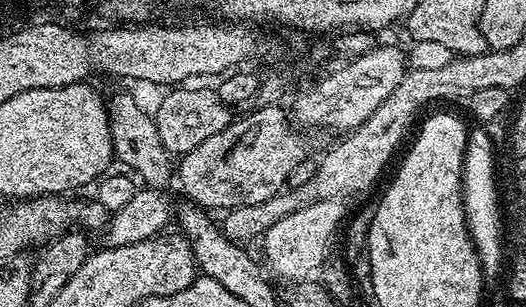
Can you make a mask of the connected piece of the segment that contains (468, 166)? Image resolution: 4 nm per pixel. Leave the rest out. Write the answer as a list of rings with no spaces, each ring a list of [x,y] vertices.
[[[474,126],[467,131],[465,162],[462,169],[462,197],[466,226],[481,262],[483,275],[490,278],[502,268],[502,216],[496,186],[496,145],[485,127]]]

